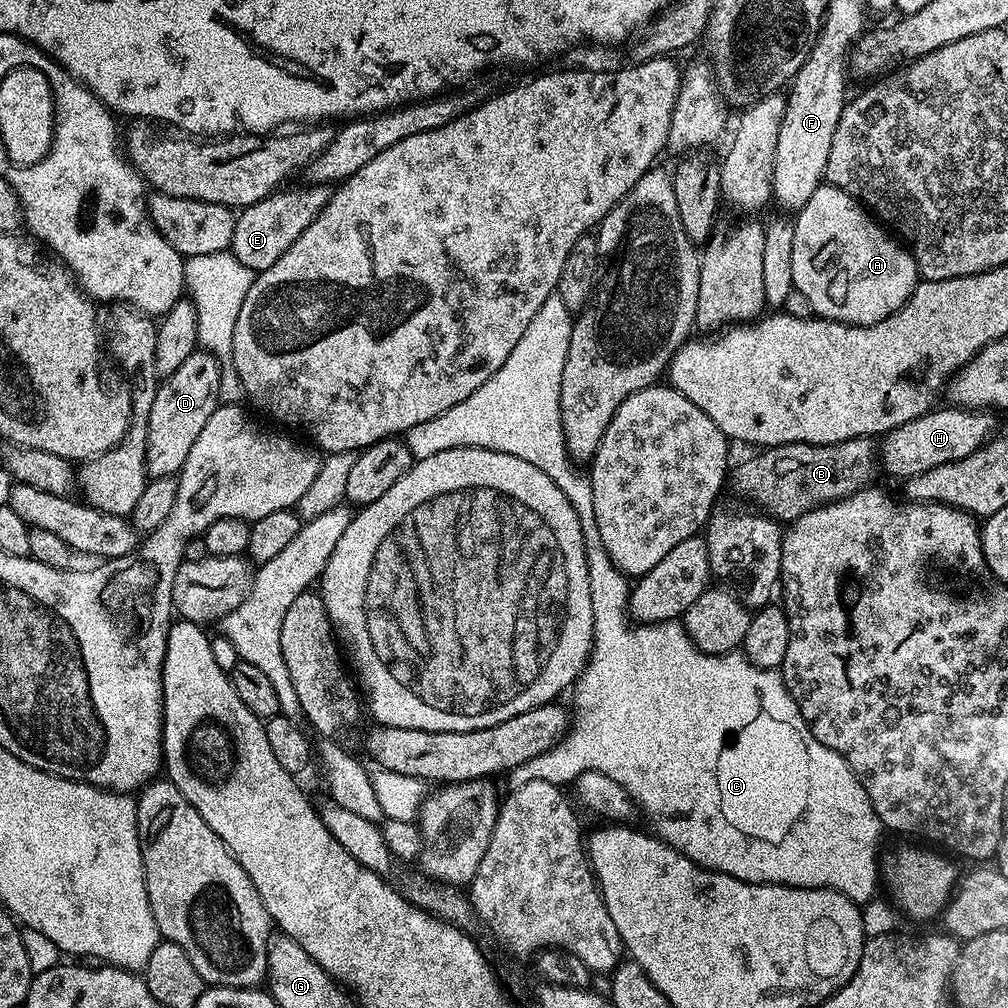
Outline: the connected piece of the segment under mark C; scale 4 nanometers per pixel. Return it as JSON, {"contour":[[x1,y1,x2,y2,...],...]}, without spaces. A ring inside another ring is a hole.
{"contour":[[553,295,550,298,546,298,546,302,542,302,542,307,538,309,538,314,534,314,534,318,530,318,530,326,526,326,525,332,522,334,522,338,518,338,518,346,514,346,514,350,510,350,510,358,506,358,506,362,502,362,500,369,493,374,489,380,482,386,478,386,478,390,474,390,474,394,470,394,470,398,462,398,462,402,458,402,458,406,450,406,450,410,446,410,442,414,438,414,434,418,430,418,426,422,418,422,418,426,410,426,410,430,403,433,402,439,406,447,410,450,413,461,425,460,426,458,434,458,434,454,442,454,442,450,454,450,455,448,485,448,486,450,494,450,495,452,501,452,502,454,514,454,514,458,522,458,522,462,530,462,530,466,538,466,538,470,542,470,542,474,546,474,550,478,550,482,554,482,554,486,558,486,558,490,562,490,562,494,566,494,566,498,570,498,570,506,574,506,574,510,578,514,580,519,580,525,582,526,582,538,584,539,584,553,586,554,586,562,588,563,588,581,590,582,590,602,592,603,592,609,594,610,594,634,592,635,592,652,588,655,588,664,580,672,580,676,576,680,574,687,571,689,570,697,572,696,571,707,574,711,570,716,570,727,567,732,564,733,564,737,560,739,551,748,546,750,542,754,538,754,538,758,535,763,542,766,543,764,557,764,560,768,574,768,573,770,592,769,594,771,601,771,602,774,606,774,609,778,614,778,615,782,618,782,619,786,622,786,626,790,626,794,633,801,636,808,641,813,645,812,648,815,648,820,653,824,655,831,658,833,661,840,665,844,669,844,674,850,678,850,684,856,689,856,699,868,708,868,711,872,721,872,727,876,733,876,739,880,745,880,751,884,785,884,791,888,829,888,835,892,841,892,846,898,850,898,858,906,863,906,873,899,877,895,876,884,878,888,878,856,876,860,876,851,880,848,880,832,882,833,882,825,878,814,874,810,874,806,870,802,870,798,866,794,866,790,862,790,862,782,858,782,858,778,854,774,854,770,850,770,850,766,846,762,846,758,842,758,842,754,838,754,834,750,830,750,826,746,822,746,822,742,818,742,818,738,814,738,814,734,808,729,808,723,802,718,800,713,800,707,794,702,794,698,790,694,790,690,786,686,783,675,777,669,774,668,759,668,754,666,750,661,744,657,743,651,737,650,734,652,727,652,726,654,706,654,702,650,698,650,694,646,692,637,686,634,683,623,676,620,663,620,660,624,642,624,637,623,633,626,630,623,630,613,628,611,628,597,630,595,630,580,625,576,623,572,617,570,614,566,614,562,606,554,606,546,602,546,602,534,598,534,598,522,594,518,594,490,592,489,592,481,587,475,584,476,579,472,577,465,574,463,571,456,568,454,568,447,564,441,564,431,562,430,562,418,560,417,560,387,562,386,562,366,566,362,566,350,570,350,570,334,572,333,572,325,574,323,574,314,570,310,566,310,566,305,562,302,562,298,557,295]]}

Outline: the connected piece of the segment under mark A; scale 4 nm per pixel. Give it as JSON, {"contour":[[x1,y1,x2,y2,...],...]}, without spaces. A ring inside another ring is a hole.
{"contour":[[821,183,819,188,810,194,806,206,795,213,796,225,792,228,790,243,794,246,794,282,793,289,797,293,804,295,804,300,813,308,817,317,825,320,837,320,840,324,873,324,882,322,882,318,890,318,902,305,910,298,910,294,915,290,918,283,918,273,916,271,916,260,912,257,911,251,895,235,886,231,885,225,869,209,865,208,859,200,855,200,850,194,846,194,841,188,835,188,833,184]]}

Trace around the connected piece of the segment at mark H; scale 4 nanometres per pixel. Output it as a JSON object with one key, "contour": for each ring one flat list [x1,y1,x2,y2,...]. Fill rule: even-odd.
{"contour":[[955,406,937,407,924,416,914,418,902,426,884,433,878,444,882,468,892,476,907,478,926,470,934,470,946,462,954,462,974,454,982,445,993,439,998,423,991,411]]}

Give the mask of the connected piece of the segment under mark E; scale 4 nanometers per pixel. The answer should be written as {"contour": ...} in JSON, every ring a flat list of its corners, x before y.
{"contour":[[309,183,307,187,285,187,254,202,249,208,239,209,230,251,238,262,242,262,242,266,254,274,265,272,274,266,274,262,278,262,278,258,282,258,282,254,286,254,286,250,290,250,290,246,294,246,294,242,298,242,302,230,306,230,306,226,318,218,328,201,329,185]]}

